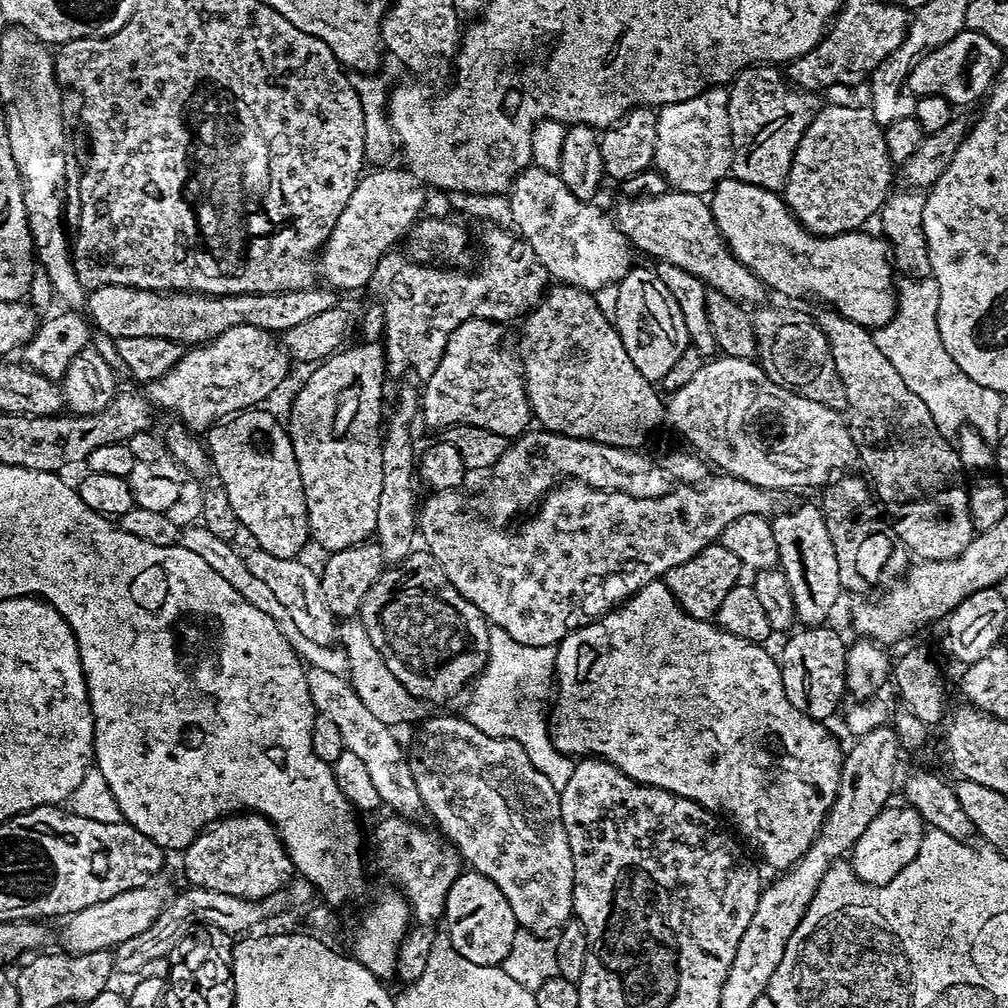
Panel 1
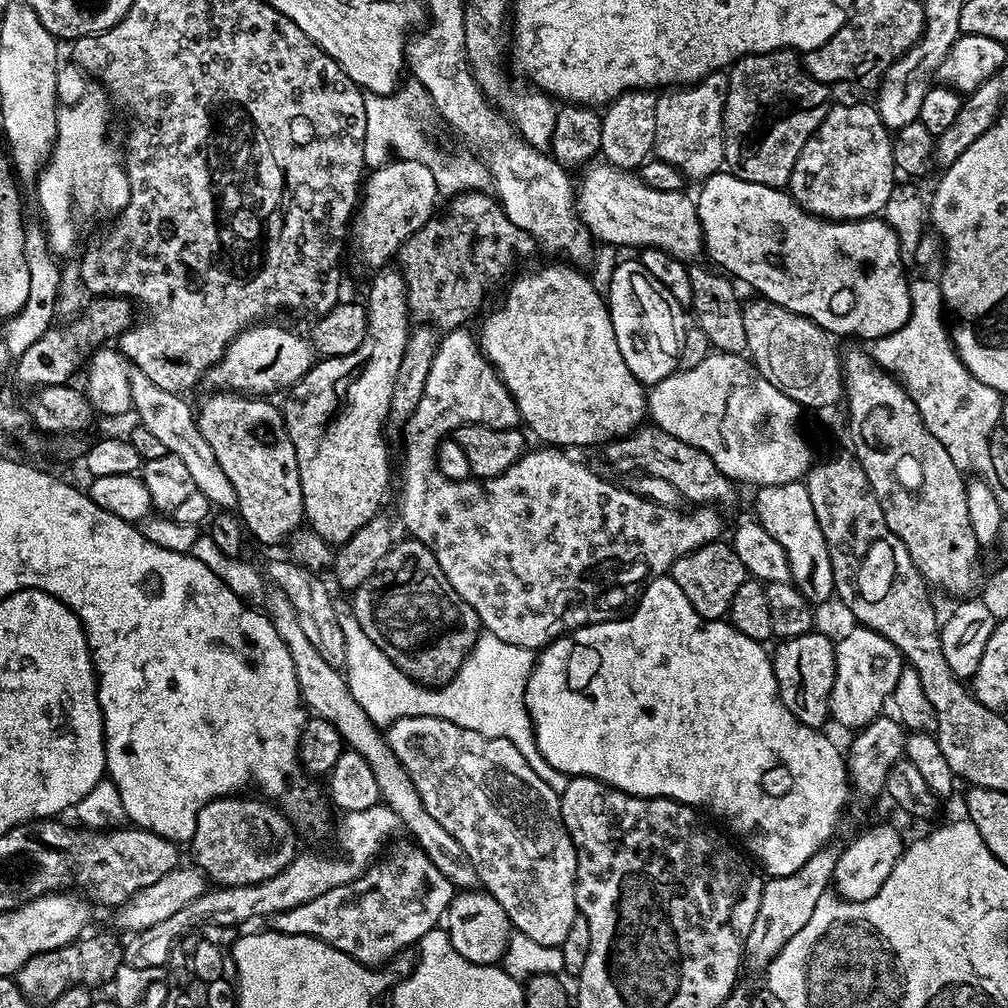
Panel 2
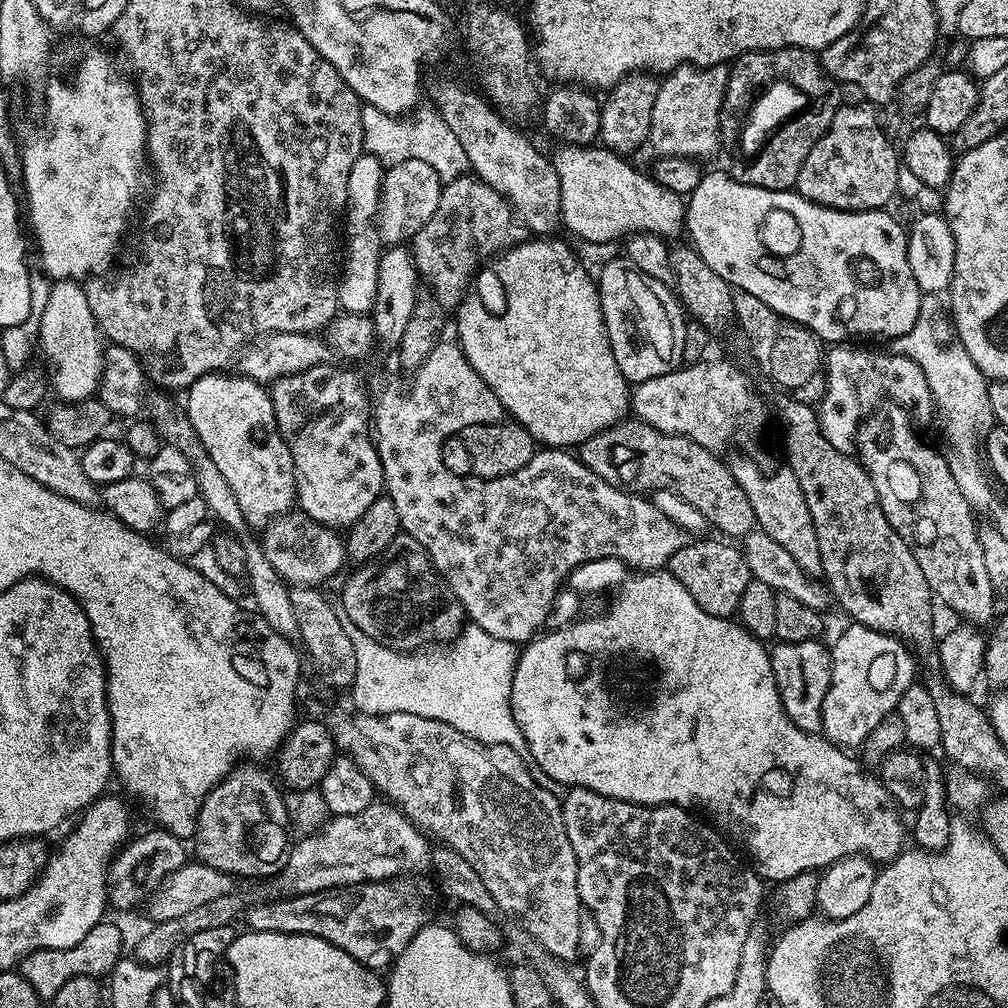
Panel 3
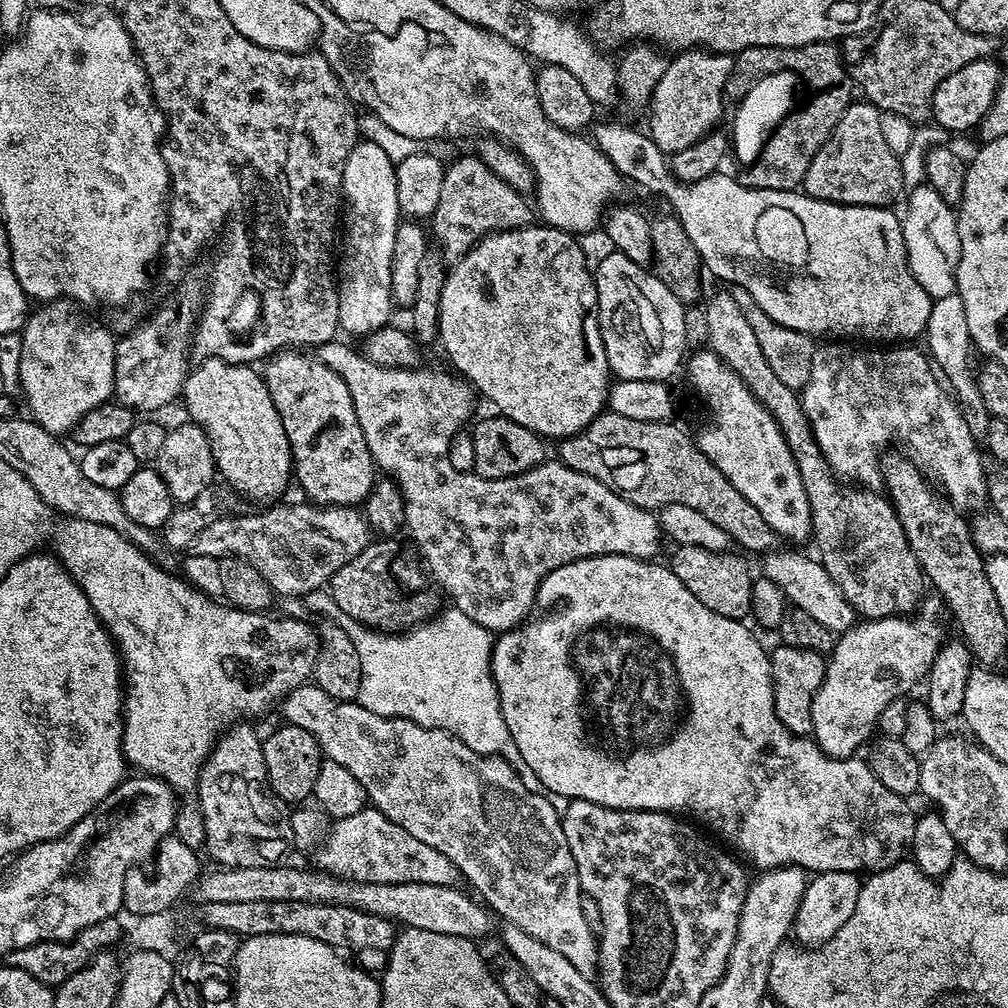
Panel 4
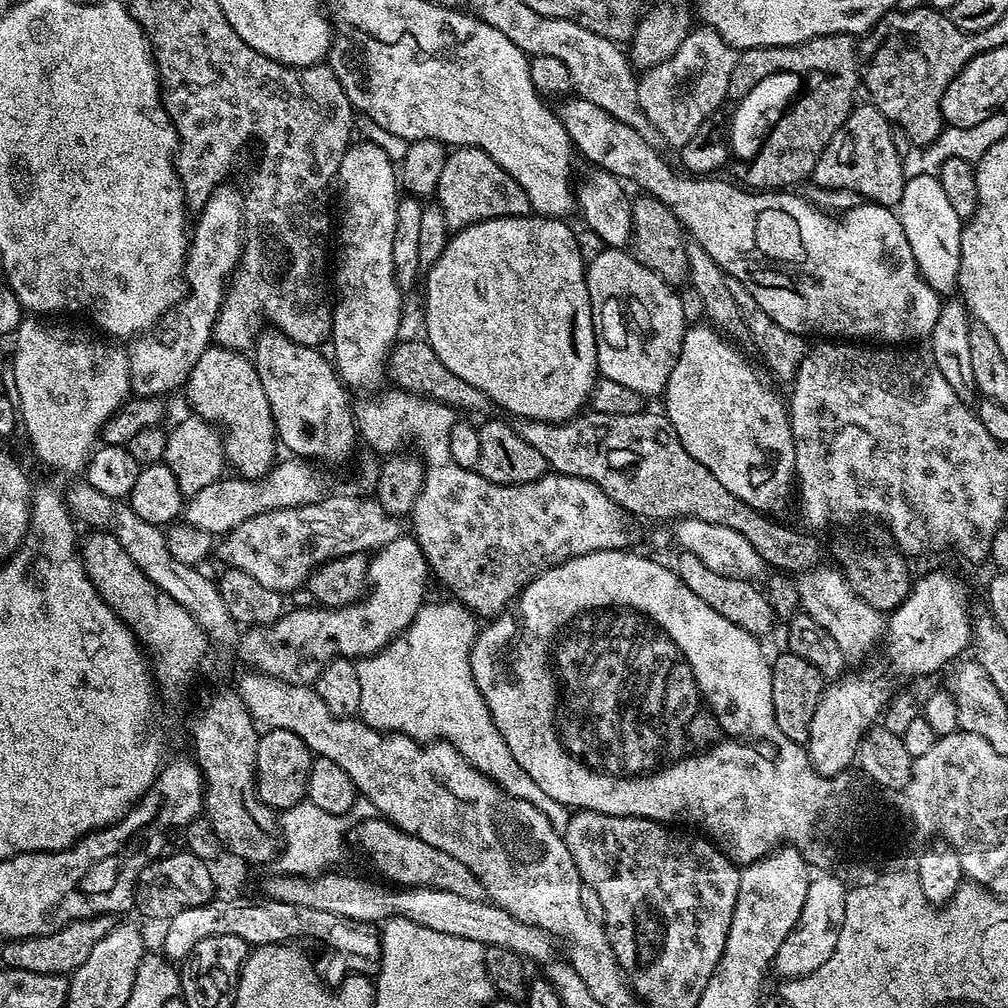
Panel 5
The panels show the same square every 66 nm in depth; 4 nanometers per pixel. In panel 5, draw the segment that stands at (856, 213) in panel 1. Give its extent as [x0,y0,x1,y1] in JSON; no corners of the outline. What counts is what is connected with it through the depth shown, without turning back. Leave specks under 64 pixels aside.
[810,102,905,206]

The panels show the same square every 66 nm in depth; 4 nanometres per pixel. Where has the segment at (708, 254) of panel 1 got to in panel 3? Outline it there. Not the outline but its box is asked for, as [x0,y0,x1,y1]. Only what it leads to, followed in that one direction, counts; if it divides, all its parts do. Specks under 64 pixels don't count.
[551,144,685,244]

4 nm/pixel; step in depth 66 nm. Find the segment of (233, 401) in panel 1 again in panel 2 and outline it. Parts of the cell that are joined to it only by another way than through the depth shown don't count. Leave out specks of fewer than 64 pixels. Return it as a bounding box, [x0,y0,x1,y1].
[206,324,318,397]

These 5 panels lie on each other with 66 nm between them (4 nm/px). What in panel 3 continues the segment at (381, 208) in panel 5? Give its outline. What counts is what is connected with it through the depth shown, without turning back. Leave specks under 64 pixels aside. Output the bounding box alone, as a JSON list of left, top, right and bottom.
[338,154,386,314]

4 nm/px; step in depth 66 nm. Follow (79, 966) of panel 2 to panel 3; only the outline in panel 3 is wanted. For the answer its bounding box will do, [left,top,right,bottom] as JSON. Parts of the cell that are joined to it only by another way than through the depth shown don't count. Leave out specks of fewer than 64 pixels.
[18,922,125,1002]

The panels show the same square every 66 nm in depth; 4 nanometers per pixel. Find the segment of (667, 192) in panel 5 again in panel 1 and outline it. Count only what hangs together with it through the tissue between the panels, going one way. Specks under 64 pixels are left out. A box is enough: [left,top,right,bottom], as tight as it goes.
[710,178,898,330]

